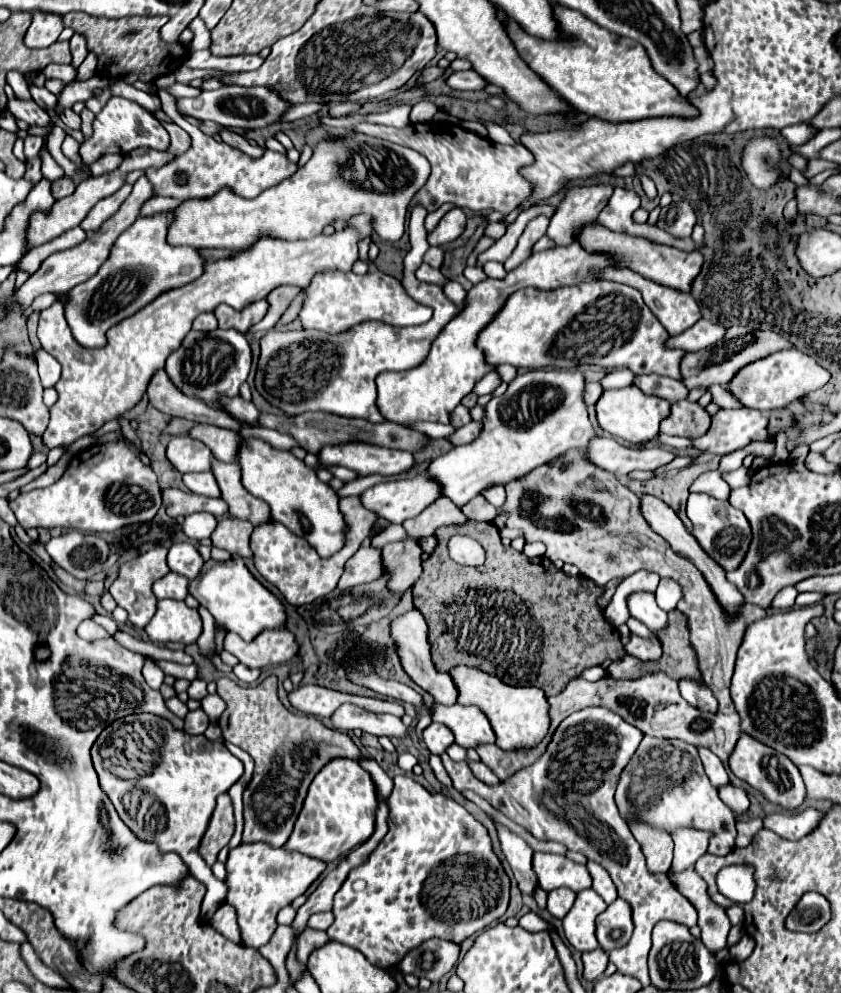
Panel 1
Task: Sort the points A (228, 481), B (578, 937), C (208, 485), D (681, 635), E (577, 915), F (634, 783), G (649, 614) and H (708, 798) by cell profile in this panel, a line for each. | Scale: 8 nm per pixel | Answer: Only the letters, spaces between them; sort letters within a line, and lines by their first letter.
A
B E
C
D
F H
G

